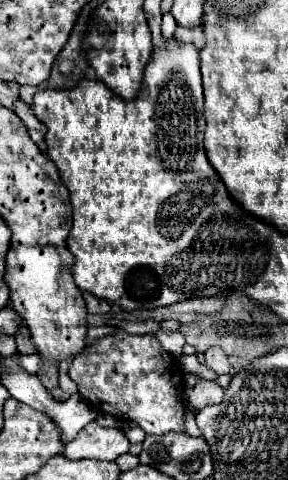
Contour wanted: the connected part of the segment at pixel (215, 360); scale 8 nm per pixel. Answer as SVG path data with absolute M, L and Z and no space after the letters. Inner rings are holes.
M210 348L210 350L206 350L204 352L204 358L206 358L206 366L210 366L218 374L228 374L232 370L230 360L224 354L222 348Z

